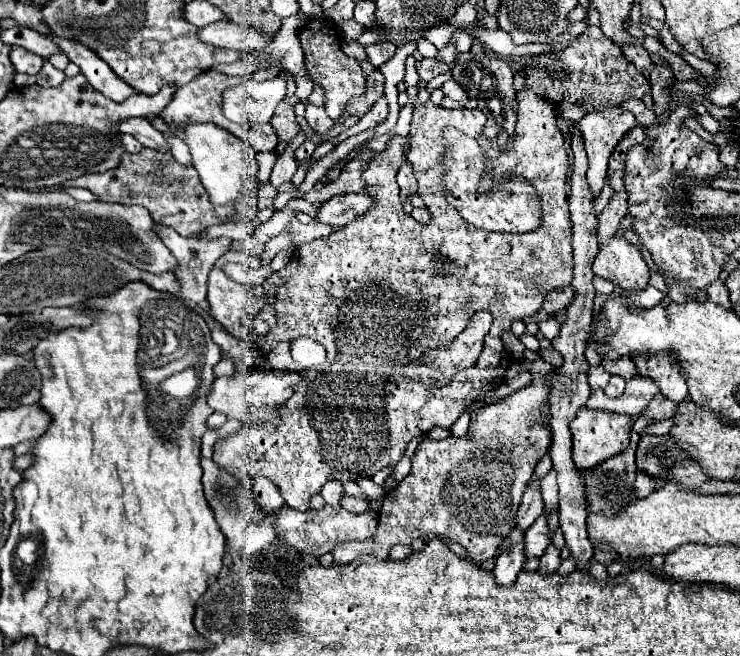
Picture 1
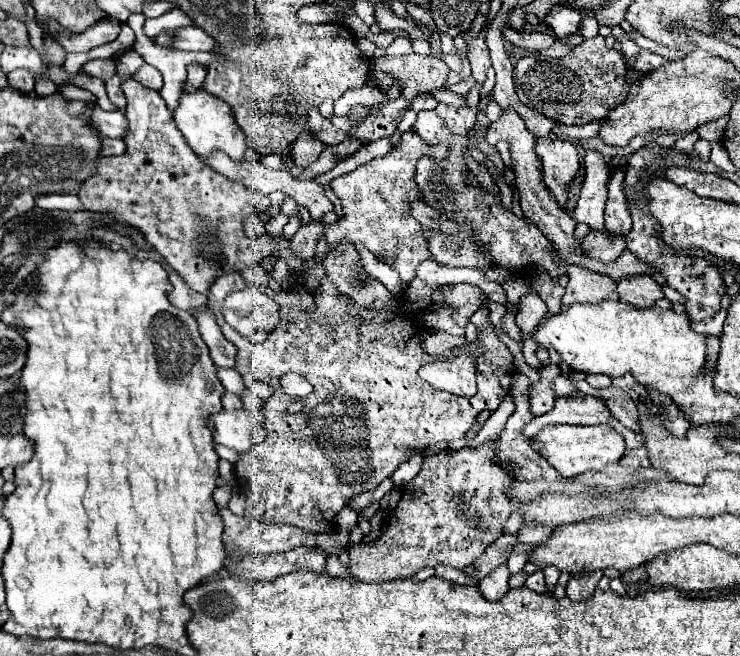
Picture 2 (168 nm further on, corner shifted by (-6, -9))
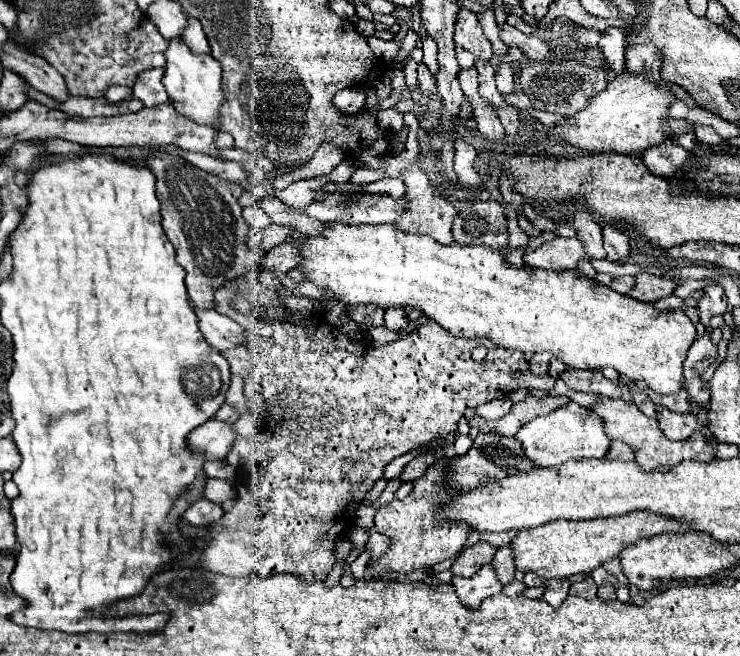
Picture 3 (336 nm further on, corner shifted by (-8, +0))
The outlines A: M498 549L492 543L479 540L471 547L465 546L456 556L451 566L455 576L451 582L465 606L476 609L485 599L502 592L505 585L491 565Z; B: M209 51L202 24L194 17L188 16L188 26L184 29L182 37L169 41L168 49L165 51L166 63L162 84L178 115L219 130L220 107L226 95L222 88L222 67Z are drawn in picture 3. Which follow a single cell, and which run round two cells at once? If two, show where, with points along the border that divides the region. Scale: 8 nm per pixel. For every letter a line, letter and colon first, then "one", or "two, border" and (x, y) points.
A: two, border (490, 563), (484, 564), (469, 576), (455, 576)
B: two, border (181, 38), (192, 53), (197, 55), (208, 54)

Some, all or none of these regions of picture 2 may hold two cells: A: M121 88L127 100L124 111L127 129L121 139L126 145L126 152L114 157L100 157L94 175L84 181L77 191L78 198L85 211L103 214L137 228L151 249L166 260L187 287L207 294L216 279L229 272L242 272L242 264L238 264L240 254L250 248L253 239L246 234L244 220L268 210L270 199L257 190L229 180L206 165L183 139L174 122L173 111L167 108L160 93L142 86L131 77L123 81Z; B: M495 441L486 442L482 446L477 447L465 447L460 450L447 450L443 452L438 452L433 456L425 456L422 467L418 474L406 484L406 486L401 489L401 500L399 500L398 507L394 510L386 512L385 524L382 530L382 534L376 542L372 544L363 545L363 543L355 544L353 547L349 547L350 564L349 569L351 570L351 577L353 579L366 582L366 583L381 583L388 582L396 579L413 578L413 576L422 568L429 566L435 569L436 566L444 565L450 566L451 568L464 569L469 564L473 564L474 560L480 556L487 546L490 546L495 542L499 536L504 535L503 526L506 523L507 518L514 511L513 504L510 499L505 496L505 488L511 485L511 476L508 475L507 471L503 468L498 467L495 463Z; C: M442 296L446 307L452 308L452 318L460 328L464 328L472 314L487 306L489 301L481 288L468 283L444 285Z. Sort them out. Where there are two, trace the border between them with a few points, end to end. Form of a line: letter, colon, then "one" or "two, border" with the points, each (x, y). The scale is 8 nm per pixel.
A: one
B: one
C: one

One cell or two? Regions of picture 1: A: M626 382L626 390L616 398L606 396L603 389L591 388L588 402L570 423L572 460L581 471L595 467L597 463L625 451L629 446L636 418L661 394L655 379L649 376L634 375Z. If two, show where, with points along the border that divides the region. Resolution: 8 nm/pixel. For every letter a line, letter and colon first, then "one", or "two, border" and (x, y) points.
A: two, border (585, 406), (611, 410), (637, 415)

